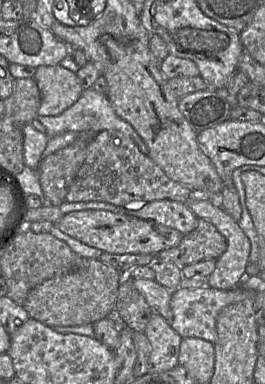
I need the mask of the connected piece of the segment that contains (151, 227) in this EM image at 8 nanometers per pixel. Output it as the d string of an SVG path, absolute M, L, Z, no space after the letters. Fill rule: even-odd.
M78 210L64 214L54 223L62 232L80 242L110 254L150 254L176 247L184 237L178 230L153 220L143 220L107 210Z

